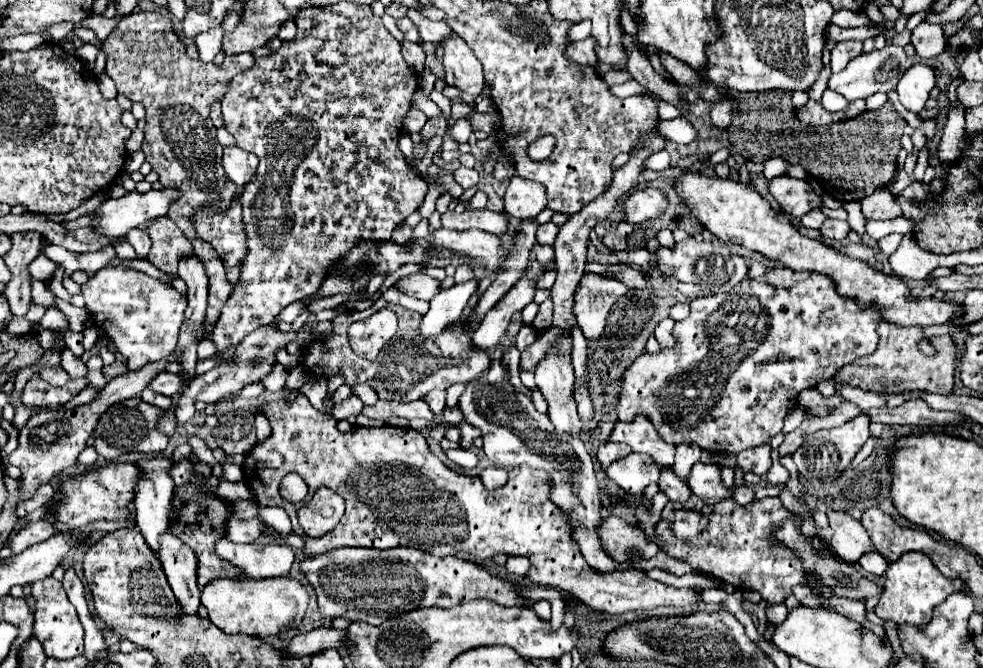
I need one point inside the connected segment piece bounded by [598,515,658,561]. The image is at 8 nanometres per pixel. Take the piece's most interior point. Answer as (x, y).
(616, 535)

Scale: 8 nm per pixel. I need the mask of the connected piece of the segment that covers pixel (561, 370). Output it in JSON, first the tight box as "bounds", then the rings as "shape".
{"bounds":[536,337,582,437],"shape":[[[572,337],[564,351],[556,351],[552,359],[544,359],[536,369],[536,385],[548,401],[548,417],[558,433],[580,437],[582,421],[574,403],[574,371],[570,365]]]}

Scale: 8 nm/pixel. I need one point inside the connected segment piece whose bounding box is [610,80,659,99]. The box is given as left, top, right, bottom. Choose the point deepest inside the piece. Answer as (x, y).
(630, 88)

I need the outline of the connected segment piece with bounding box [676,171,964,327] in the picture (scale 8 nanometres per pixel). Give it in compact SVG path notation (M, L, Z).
M686 171L678 179L676 189L688 203L690 211L698 217L698 221L724 243L736 243L746 249L752 249L770 261L784 263L784 267L792 271L822 273L834 281L838 295L854 299L862 309L876 307L882 315L882 321L886 323L926 327L934 323L950 323L964 315L962 303L958 301L914 297L904 279L894 275L884 275L864 261L852 259L836 251L834 247L824 245L822 241L800 235L800 231L782 213L774 211L770 203L750 185L742 185L738 181L720 179L720 177L710 179L702 173Z

